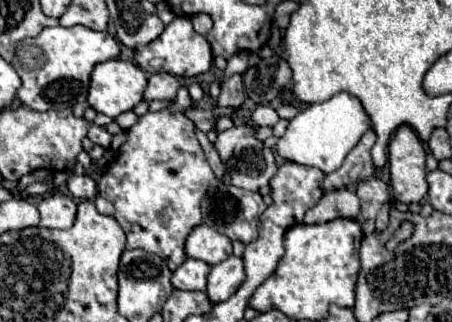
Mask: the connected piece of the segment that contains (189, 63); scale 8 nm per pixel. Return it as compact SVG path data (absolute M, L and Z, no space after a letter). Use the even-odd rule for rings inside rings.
M176 16L154 42L138 48L134 54L134 62L144 72L148 72L148 74L166 72L172 76L182 76L182 78L192 78L192 76L208 72L212 66L212 60L214 60L214 56L212 56L212 48L208 44L208 40L204 36L196 34L188 16Z

